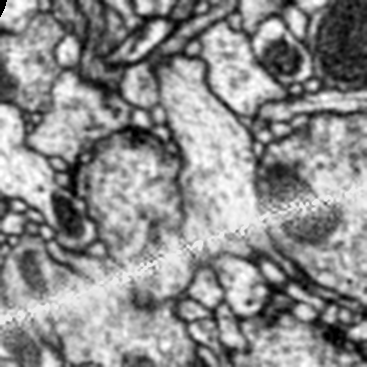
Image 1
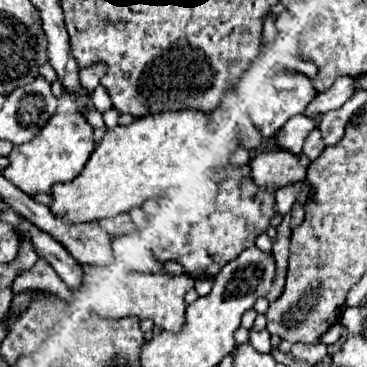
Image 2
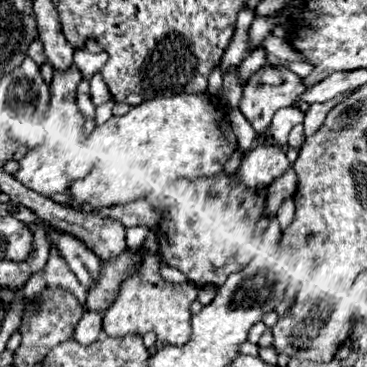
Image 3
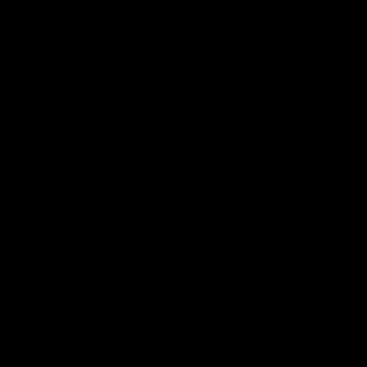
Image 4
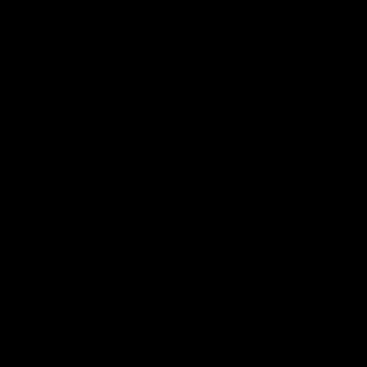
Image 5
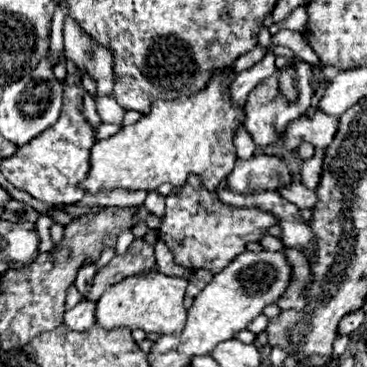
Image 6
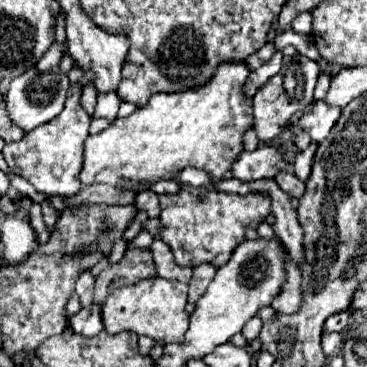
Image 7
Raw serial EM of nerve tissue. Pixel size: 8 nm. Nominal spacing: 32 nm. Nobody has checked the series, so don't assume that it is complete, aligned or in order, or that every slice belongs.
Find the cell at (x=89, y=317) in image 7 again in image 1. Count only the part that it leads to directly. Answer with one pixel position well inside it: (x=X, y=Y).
(x=67, y=52)

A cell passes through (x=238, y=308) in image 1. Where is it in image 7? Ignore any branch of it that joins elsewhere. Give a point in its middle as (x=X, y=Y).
(x=280, y=97)

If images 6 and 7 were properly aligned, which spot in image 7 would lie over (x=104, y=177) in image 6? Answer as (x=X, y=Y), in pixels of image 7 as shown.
(x=94, y=174)

